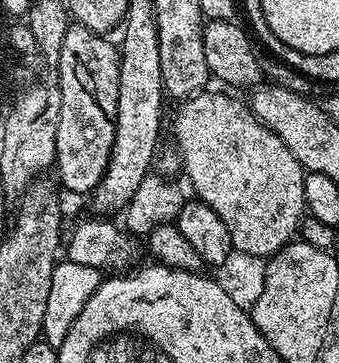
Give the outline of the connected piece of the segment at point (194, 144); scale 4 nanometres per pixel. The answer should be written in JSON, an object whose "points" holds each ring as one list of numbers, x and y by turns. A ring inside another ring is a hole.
{"points":[[201,91,191,99,185,100,176,113,176,143,174,149,179,154,182,173,188,176,192,189,199,200,207,203,211,209,226,223,226,231,230,231,232,248,238,252,245,252,263,259,275,256,279,249,286,247,299,234,300,223,306,216,304,203,304,175,305,168,294,159,294,155,287,149,286,169,260,169,260,159,266,157,268,163,274,165,274,153,280,149,282,139,274,131,270,131,253,115,251,108,224,93,208,93],[264,189,264,197,240,197,244,191]]}

